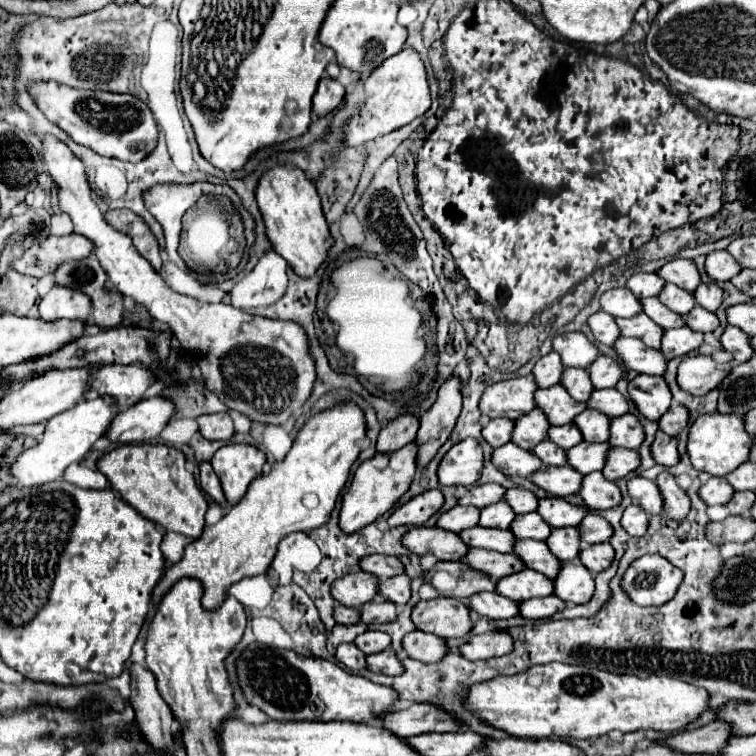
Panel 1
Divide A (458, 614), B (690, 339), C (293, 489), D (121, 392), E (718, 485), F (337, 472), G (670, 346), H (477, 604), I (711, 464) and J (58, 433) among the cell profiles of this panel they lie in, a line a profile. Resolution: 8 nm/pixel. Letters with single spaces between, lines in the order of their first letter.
A
B G
C F
D
E
H
I
J

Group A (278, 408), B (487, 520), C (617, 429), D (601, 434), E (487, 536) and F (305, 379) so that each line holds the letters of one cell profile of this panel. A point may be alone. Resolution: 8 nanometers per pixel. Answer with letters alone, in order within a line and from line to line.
A F
B
C
D
E

